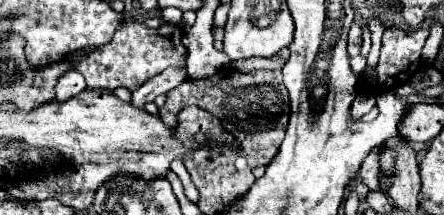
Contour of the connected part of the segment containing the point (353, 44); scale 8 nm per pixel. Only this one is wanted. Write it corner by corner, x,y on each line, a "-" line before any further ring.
354,23
351,25
348,33
348,54
350,57
360,55
360,47
362,47
362,31
360,25

